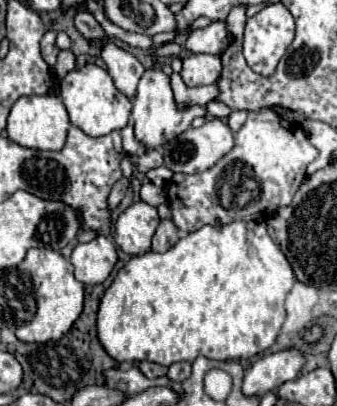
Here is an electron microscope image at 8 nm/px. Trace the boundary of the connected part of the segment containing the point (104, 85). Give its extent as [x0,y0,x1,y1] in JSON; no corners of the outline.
[61,64,131,136]

